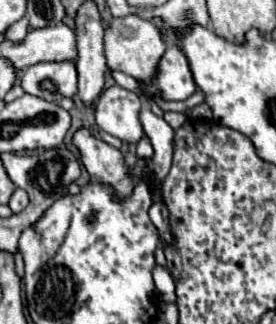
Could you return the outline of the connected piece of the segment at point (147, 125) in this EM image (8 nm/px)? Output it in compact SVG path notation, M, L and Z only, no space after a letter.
M146 116L142 120L144 132L152 140L154 146L154 158L152 158L152 170L154 174L164 180L170 166L172 166L172 152L174 152L174 130L166 124L160 116Z

